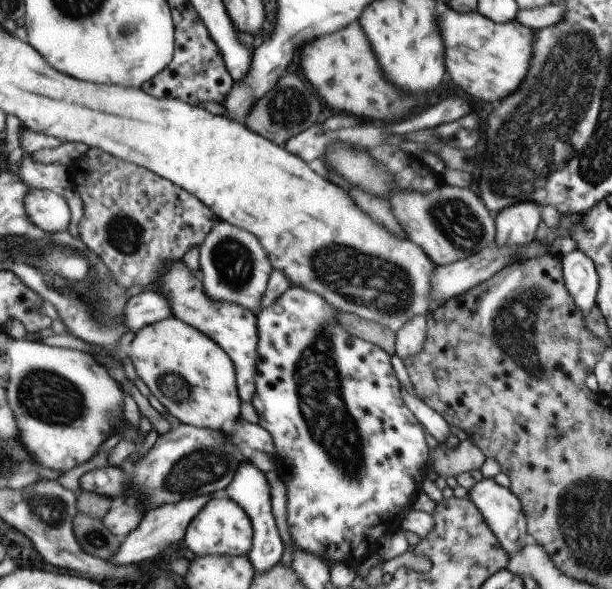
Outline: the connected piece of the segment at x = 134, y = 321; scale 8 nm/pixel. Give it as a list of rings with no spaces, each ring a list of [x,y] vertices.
[[[141,292],[133,296],[125,305],[124,312],[125,327],[134,334],[171,316],[168,299],[165,299],[163,293],[157,292]]]

